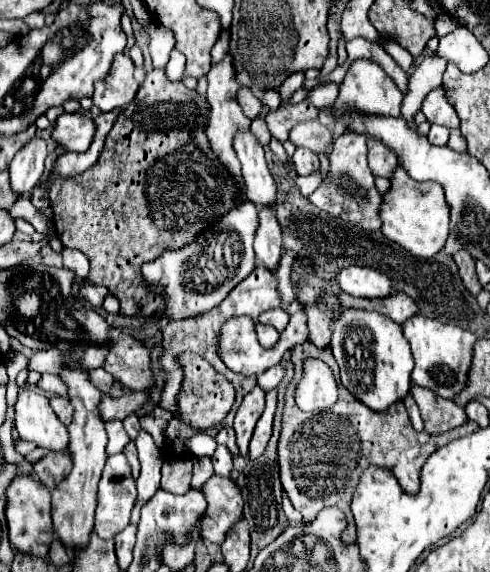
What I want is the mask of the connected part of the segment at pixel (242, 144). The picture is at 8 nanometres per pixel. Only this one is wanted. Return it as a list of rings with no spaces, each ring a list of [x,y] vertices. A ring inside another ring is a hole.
[[[243,131],[235,135],[235,151],[243,167],[243,181],[245,181],[245,197],[257,207],[257,209],[273,209],[275,207],[275,179],[271,177],[263,147],[257,143],[257,139],[251,135],[251,131]]]

